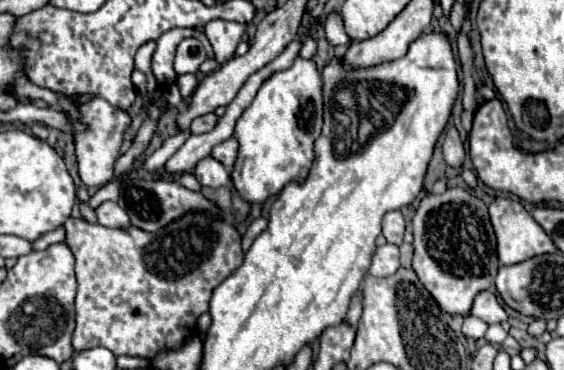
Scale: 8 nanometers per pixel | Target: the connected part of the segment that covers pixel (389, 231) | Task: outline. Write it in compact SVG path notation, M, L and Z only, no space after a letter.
M389 211L383 217L383 235L387 243L401 245L403 243L403 233L405 233L405 221L401 211Z

